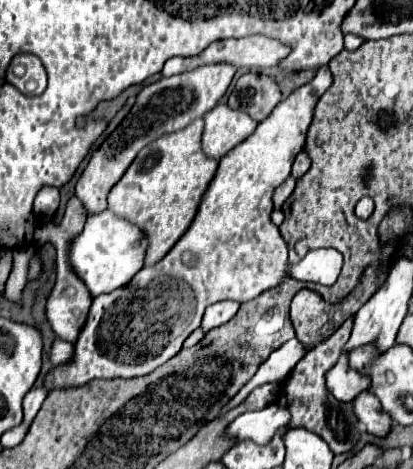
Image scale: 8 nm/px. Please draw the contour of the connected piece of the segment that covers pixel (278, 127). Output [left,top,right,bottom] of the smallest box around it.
[44,67,342,391]

